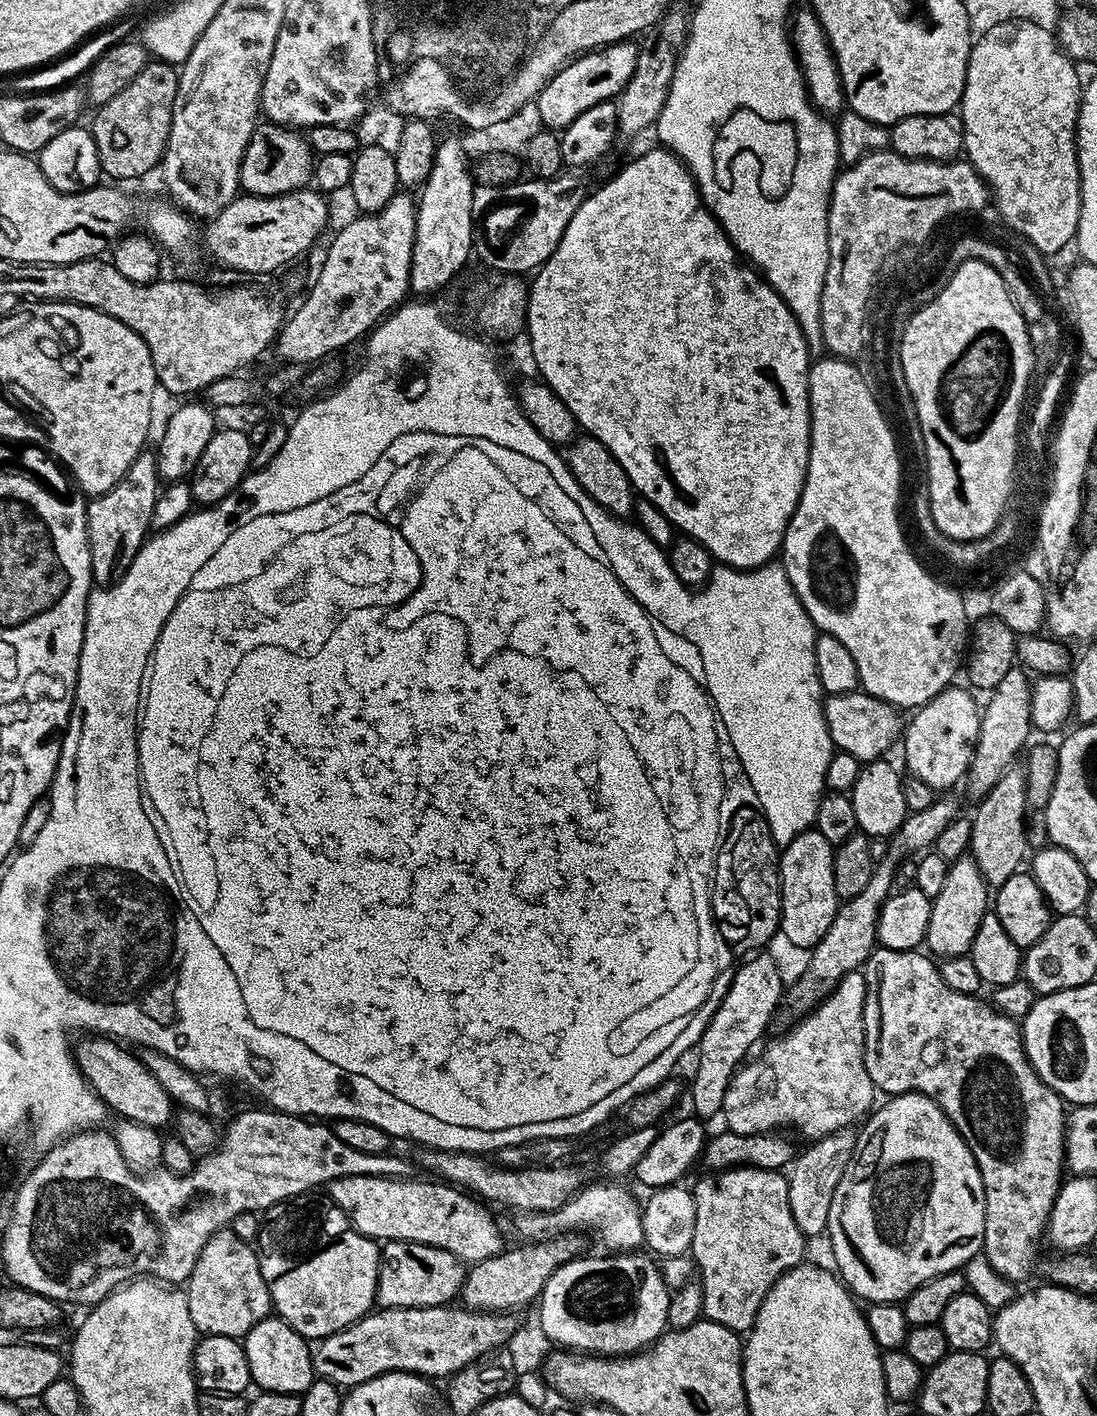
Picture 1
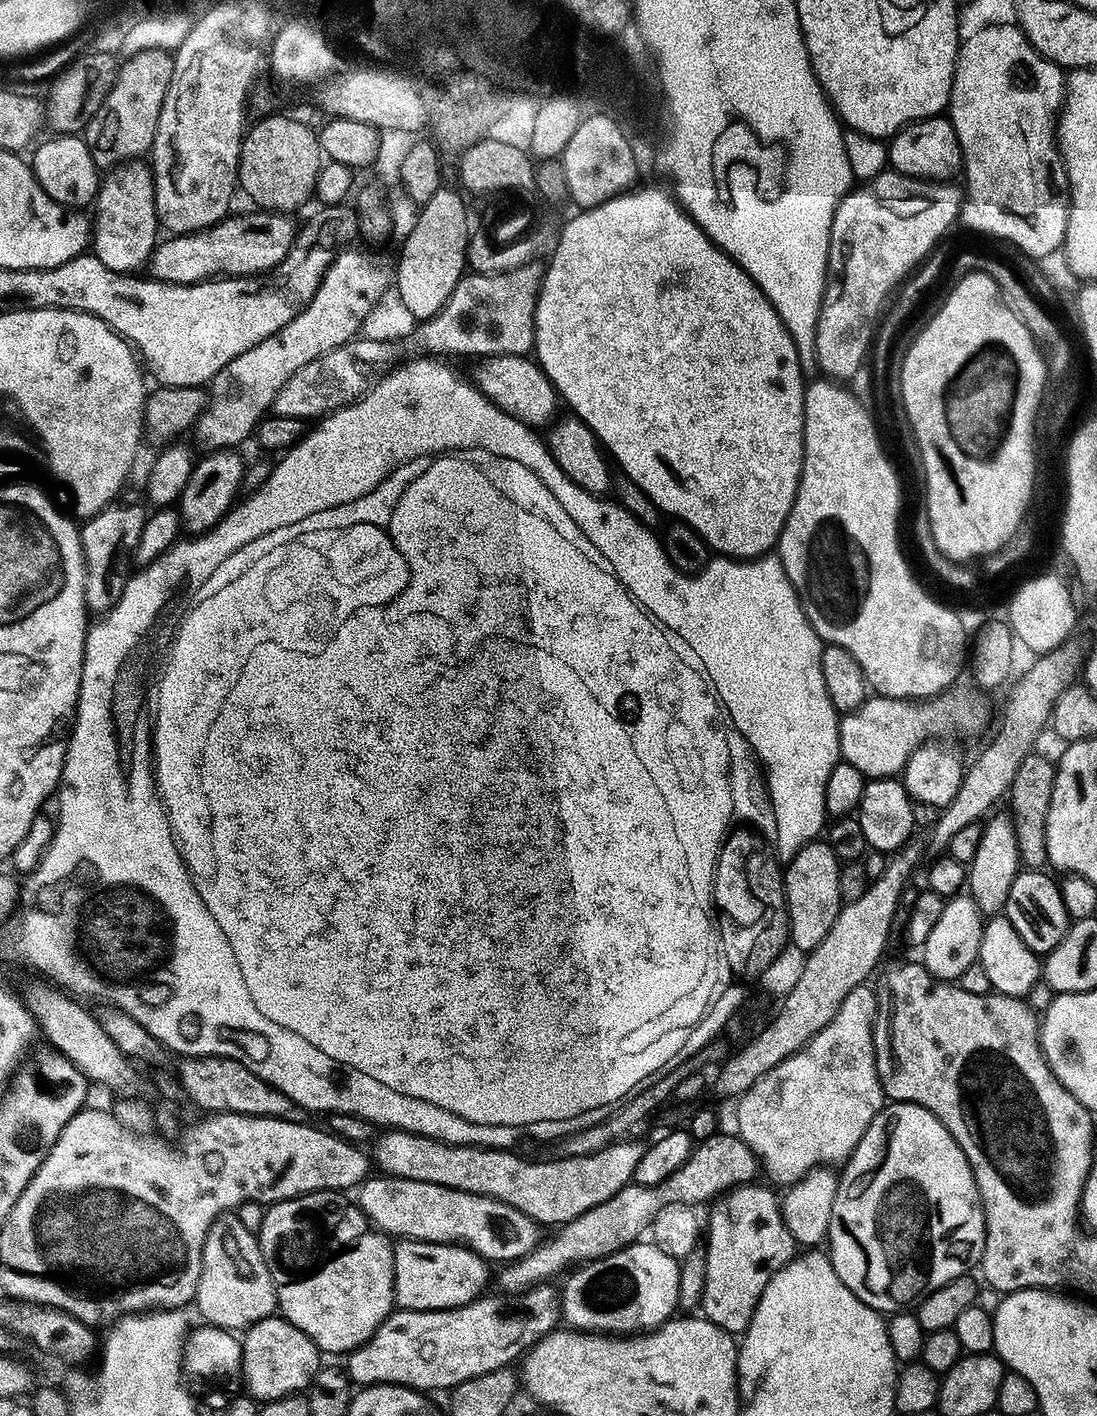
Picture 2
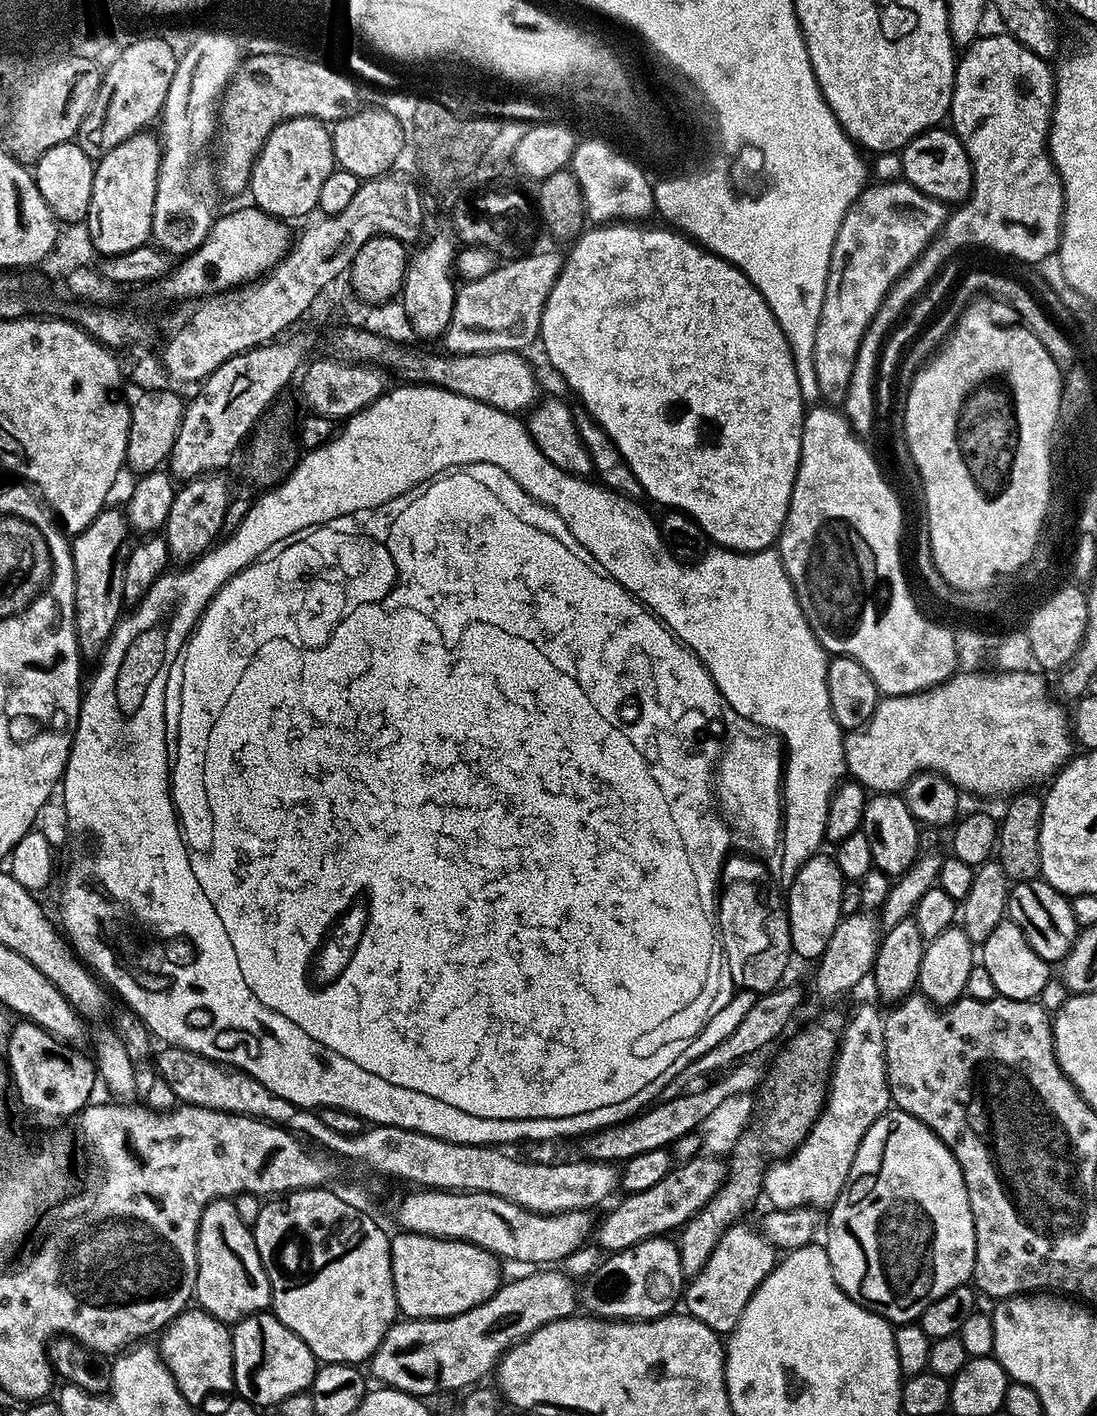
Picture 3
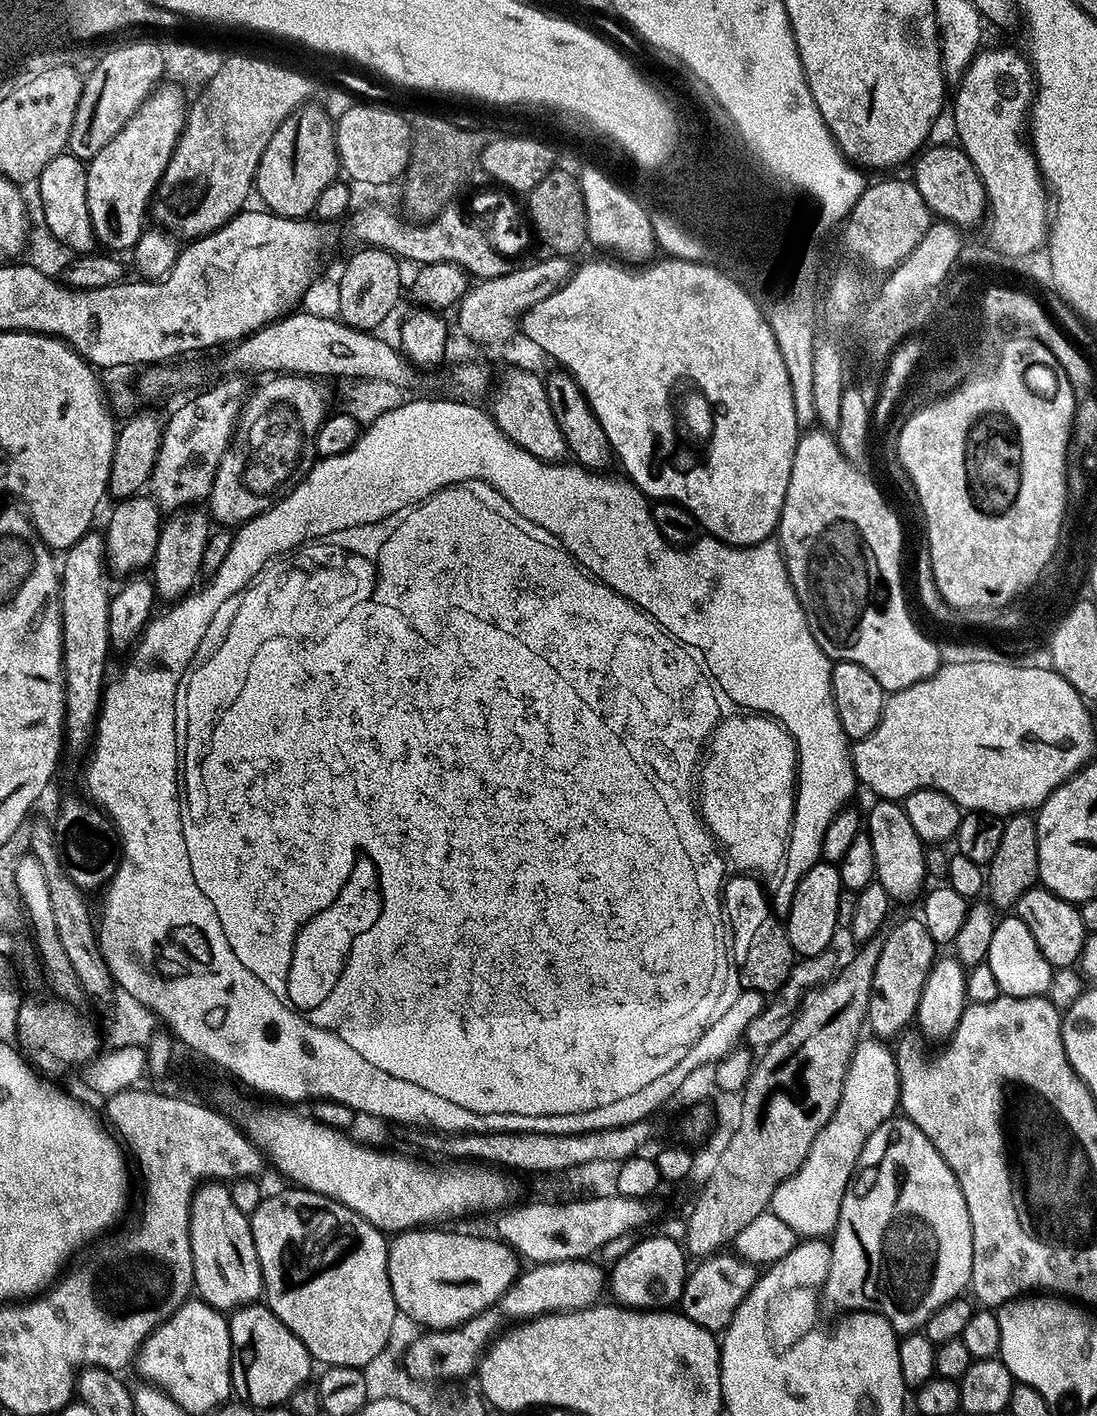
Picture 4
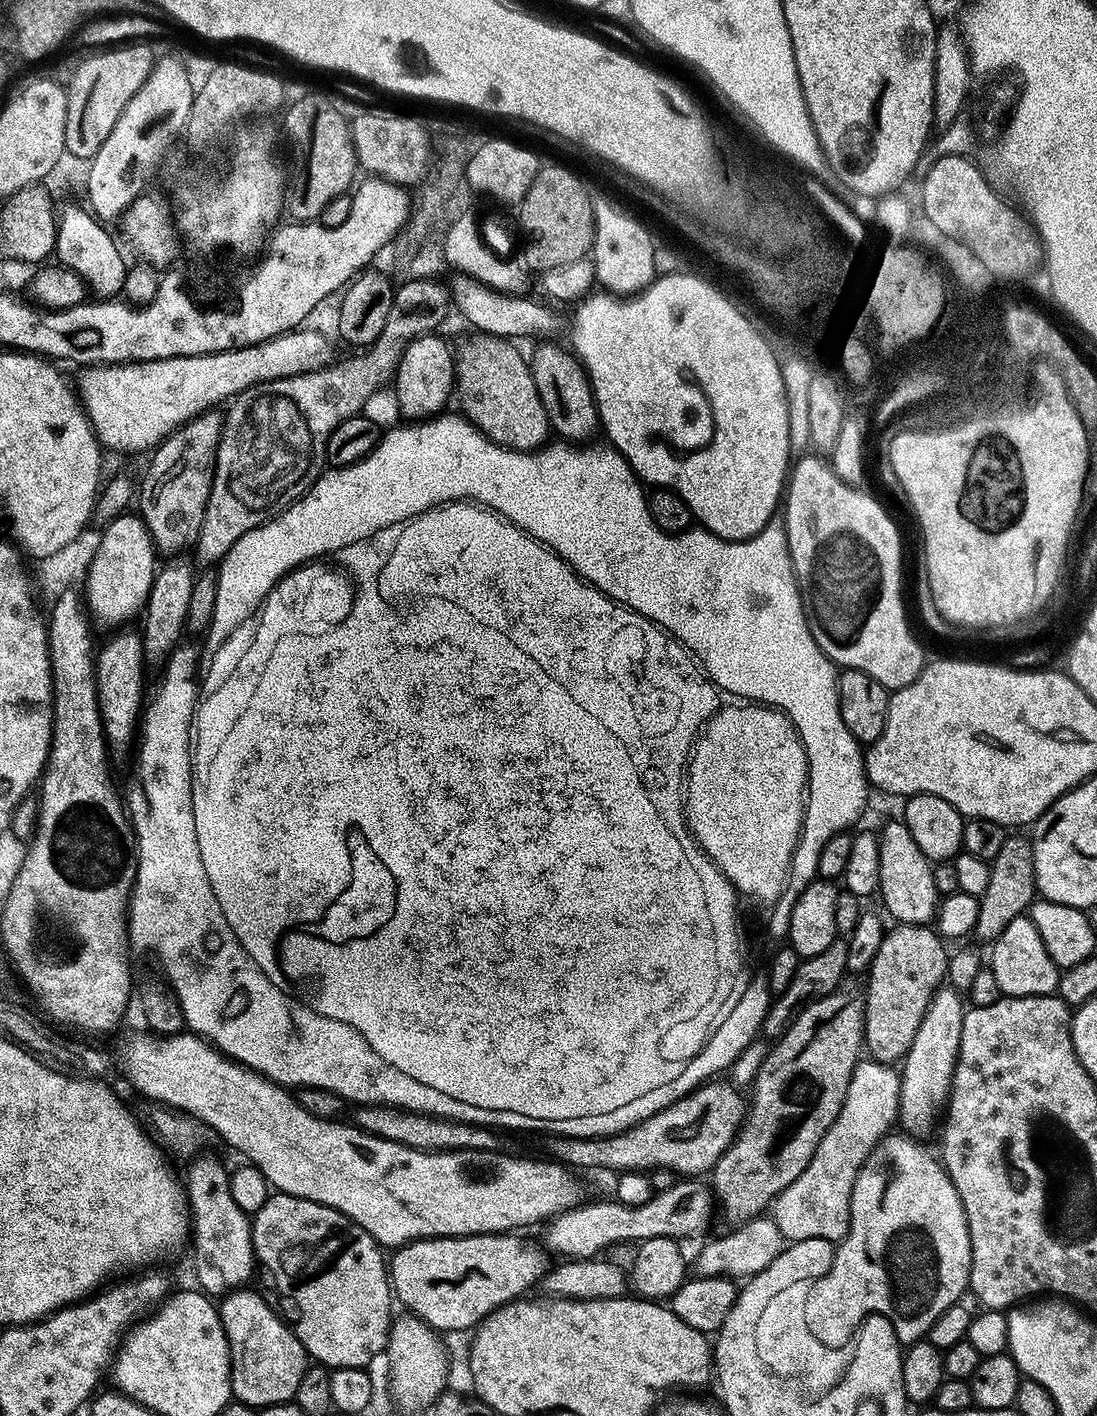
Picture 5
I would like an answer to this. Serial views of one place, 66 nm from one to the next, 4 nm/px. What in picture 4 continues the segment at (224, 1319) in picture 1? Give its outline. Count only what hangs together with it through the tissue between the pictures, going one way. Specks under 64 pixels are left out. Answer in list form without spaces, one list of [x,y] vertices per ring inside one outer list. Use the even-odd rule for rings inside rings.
[[[205,1182],[192,1196],[188,1223],[192,1247],[194,1292],[212,1308],[235,1310],[261,1299],[264,1275],[252,1237],[252,1221],[234,1204],[231,1187],[224,1182]]]

